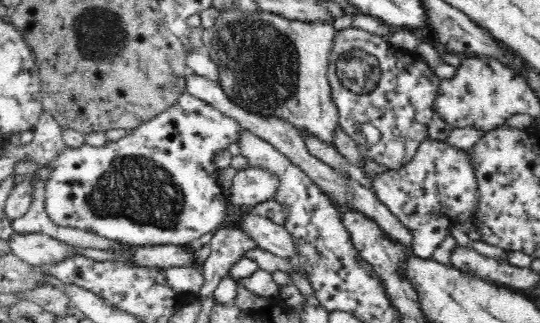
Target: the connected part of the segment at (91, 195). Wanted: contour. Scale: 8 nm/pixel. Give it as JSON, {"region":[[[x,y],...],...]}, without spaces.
{"region":[[[186,92],[179,97],[178,103],[168,109],[168,111],[164,111],[162,115],[158,115],[158,117],[152,119],[152,121],[148,121],[148,123],[139,125],[134,131],[129,131],[129,135],[120,139],[118,142],[110,143],[110,145],[106,145],[106,148],[92,148],[87,144],[84,144],[79,149],[70,148],[68,151],[64,151],[57,160],[50,162],[49,164],[53,167],[51,180],[48,180],[44,187],[45,211],[47,212],[48,218],[57,227],[84,230],[88,233],[128,245],[138,245],[139,247],[163,245],[184,246],[190,241],[202,237],[204,233],[210,233],[210,231],[218,229],[229,219],[231,206],[227,200],[226,191],[218,183],[216,178],[218,169],[212,161],[214,161],[214,155],[216,153],[226,151],[232,143],[238,142],[238,129],[240,129],[240,125],[234,119],[223,115],[212,105]]]}

